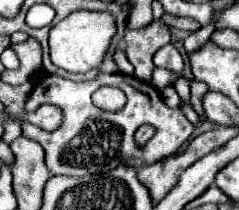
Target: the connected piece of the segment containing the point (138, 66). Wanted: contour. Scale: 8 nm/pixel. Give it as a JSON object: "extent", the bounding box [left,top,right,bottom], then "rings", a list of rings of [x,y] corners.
{"extent":[127,21,171,83],"rings":[[[153,21],[147,27],[127,31],[127,59],[135,67],[135,77],[151,83],[153,55],[171,41],[171,29],[163,21]]]}

